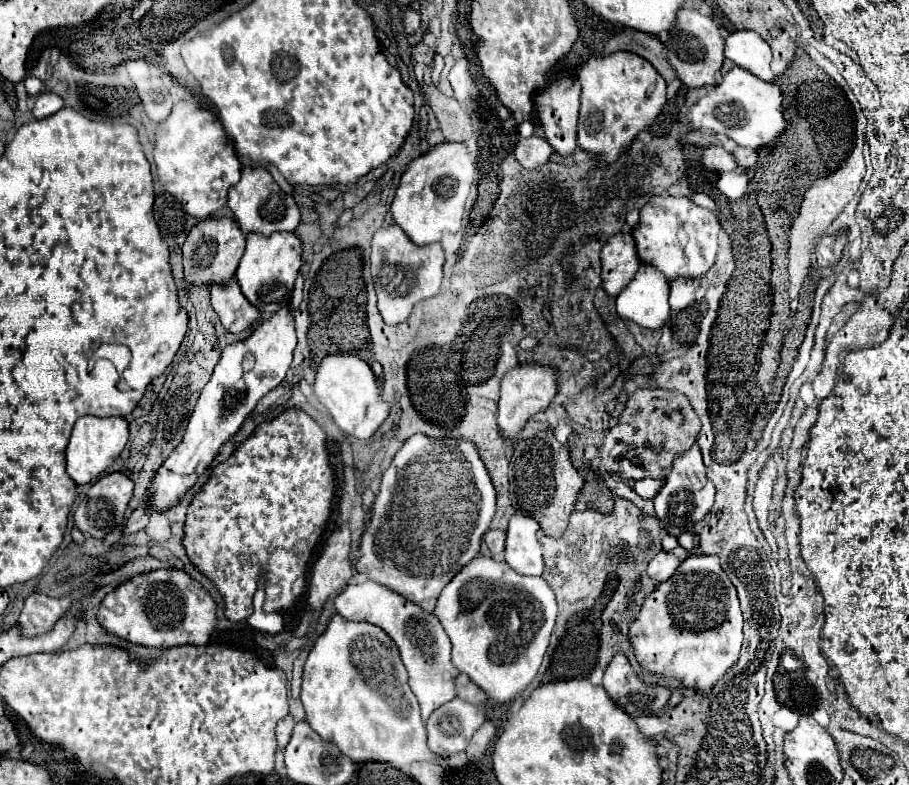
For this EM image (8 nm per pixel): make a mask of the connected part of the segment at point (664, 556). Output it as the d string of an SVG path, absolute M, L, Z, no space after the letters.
M659 551L659 553L651 559L651 563L649 563L649 567L647 567L647 573L649 573L649 577L651 577L655 583L661 583L661 581L669 579L669 577L675 573L677 567L679 567L679 559L677 559L675 553Z

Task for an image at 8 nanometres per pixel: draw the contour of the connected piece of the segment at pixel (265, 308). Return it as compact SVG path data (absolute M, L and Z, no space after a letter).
M249 233L247 235L247 247L245 255L241 257L241 263L237 267L237 281L241 285L243 295L249 299L251 305L255 305L263 313L277 313L291 301L291 289L295 283L295 277L301 269L301 241L295 233L273 233L269 237L261 233Z

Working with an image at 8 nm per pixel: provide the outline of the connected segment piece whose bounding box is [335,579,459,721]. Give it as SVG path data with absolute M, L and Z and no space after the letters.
M371 579L347 585L335 599L335 607L349 621L367 621L389 633L401 653L401 661L409 673L409 687L421 705L421 715L425 721L437 707L457 697L455 679L459 671L451 663L451 641L431 611L427 615L421 605Z

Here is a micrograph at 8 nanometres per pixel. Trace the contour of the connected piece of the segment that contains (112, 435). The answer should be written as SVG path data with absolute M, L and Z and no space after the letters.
M81 417L71 433L67 445L67 473L77 485L91 483L97 475L101 475L123 451L129 441L129 423L123 417Z

